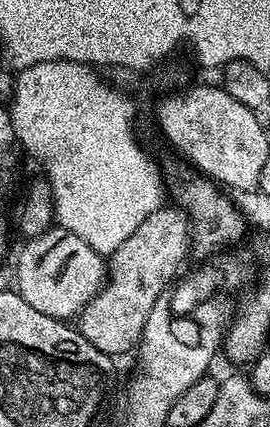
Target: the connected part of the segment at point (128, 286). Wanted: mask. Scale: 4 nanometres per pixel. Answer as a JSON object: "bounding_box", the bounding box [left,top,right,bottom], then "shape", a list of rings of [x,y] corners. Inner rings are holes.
{"bounding_box":[78,206,191,356],"shape":[[[161,206],[151,213],[134,230],[134,233],[127,237],[113,254],[109,255],[104,285],[83,306],[78,315],[80,335],[104,354],[119,356],[119,354],[129,353],[128,355],[131,355],[139,347],[142,328],[146,328],[146,316],[150,316],[150,312],[157,309],[158,303],[161,301],[162,290],[175,281],[176,272],[191,246],[191,221],[183,210],[176,206],[173,208]]]}

